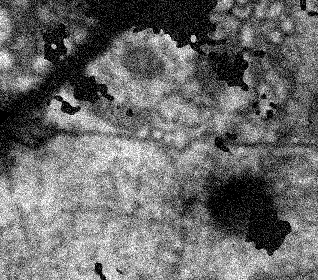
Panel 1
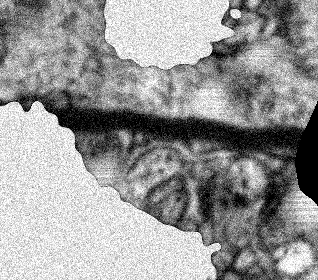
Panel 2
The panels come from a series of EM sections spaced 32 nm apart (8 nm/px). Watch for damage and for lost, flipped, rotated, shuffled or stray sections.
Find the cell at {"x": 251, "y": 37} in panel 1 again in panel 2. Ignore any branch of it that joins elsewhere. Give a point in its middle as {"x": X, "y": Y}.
{"x": 243, "y": 260}

